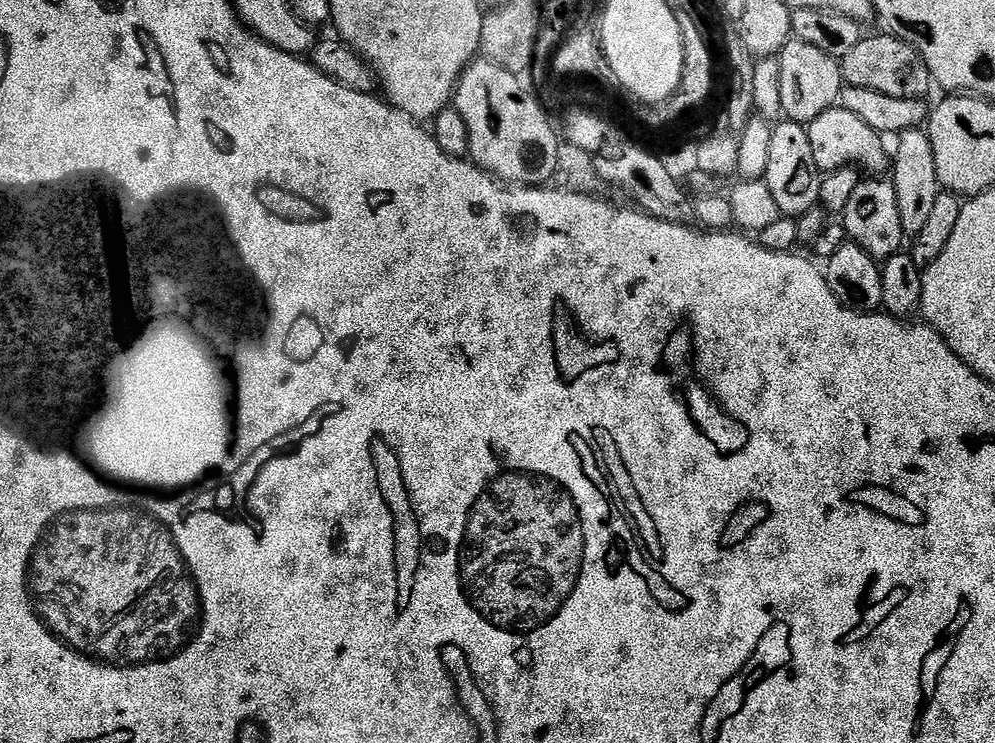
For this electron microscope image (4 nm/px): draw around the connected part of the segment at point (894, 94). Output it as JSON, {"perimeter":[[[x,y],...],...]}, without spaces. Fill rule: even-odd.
{"perimeter":[[[891,34],[884,36],[865,35],[859,42],[858,46],[846,54],[844,60],[839,61],[843,83],[850,88],[858,90],[874,90],[878,94],[886,94],[890,98],[910,98],[911,100],[924,100],[927,92],[934,88],[934,81],[926,62],[921,58],[920,52],[906,41],[898,39]]]}

